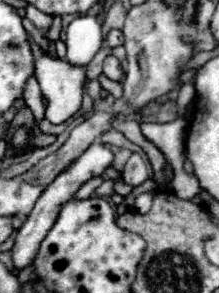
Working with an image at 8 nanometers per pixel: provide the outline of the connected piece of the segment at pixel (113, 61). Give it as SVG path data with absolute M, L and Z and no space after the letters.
M108 56L108 58L104 60L102 70L104 70L104 74L106 74L110 80L116 80L116 82L122 82L122 80L124 80L124 70L122 70L118 58L114 58L114 56Z

